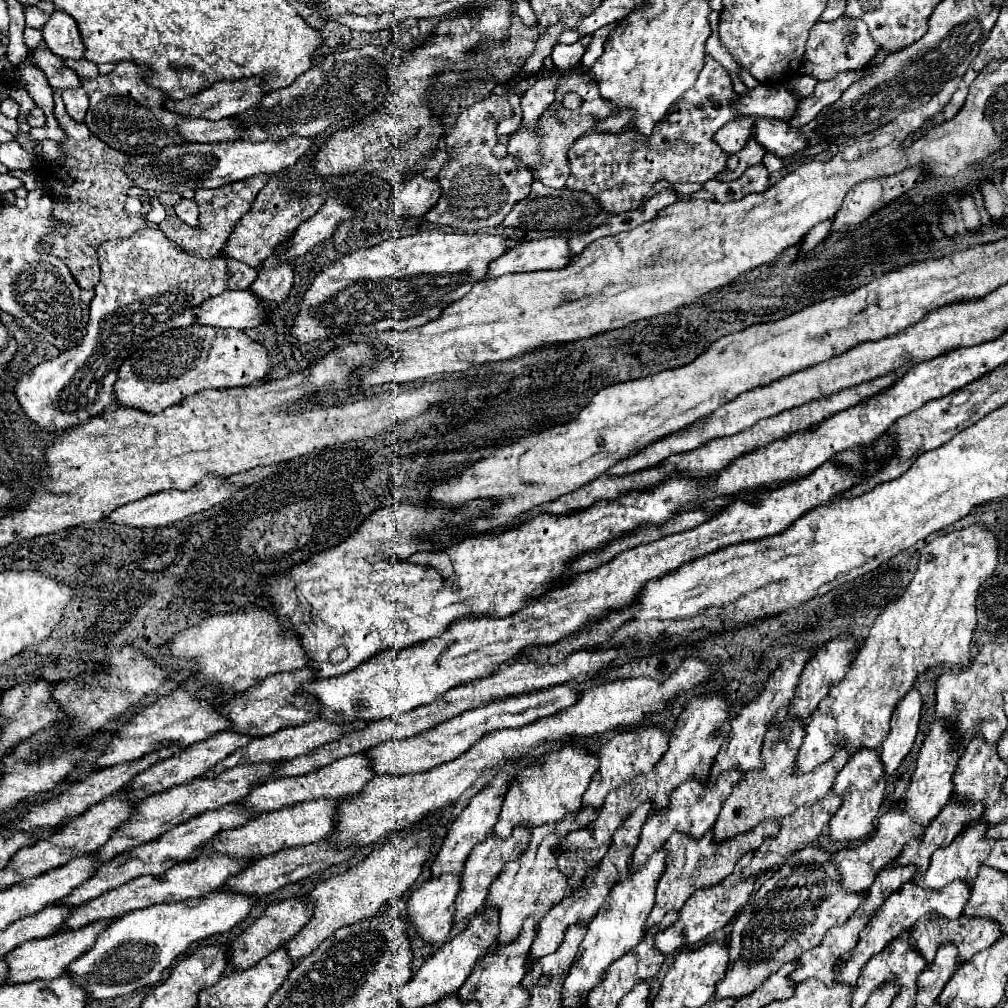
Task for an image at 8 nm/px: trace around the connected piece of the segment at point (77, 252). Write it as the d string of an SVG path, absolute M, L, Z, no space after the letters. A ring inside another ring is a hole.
M54 90L54 116L56 120L60 122L60 126L64 128L64 132L68 134L68 138L62 142L62 146L68 150L68 158L64 162L54 162L54 164L48 164L48 166L40 166L42 174L54 174L58 178L62 178L66 182L66 188L70 190L70 206L64 206L64 208L54 208L54 216L60 218L60 220L66 220L72 224L70 230L56 230L52 236L46 238L46 242L50 246L54 246L54 256L62 258L68 266L70 266L70 272L74 274L76 282L80 284L82 290L94 290L94 286L98 284L100 280L100 262L98 262L98 246L106 240L112 240L112 238L130 238L142 230L148 228L148 220L146 220L146 214L140 214L140 218L132 218L126 210L124 210L124 202L128 198L128 190L132 188L134 184L134 178L130 178L126 172L124 172L124 166L128 166L128 156L106 146L102 140L94 138L94 134L90 134L90 130L82 124L82 122L74 122L66 112L64 112L64 102L60 98L60 92Z

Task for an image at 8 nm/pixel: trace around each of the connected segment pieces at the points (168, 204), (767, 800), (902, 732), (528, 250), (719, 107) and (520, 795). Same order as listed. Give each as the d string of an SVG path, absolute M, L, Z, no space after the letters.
M158 192L158 194L156 194L156 200L158 200L164 208L174 208L174 206L182 200L182 194L178 194L178 192Z
M792 720L784 728L770 728L766 732L764 746L762 746L764 770L746 774L746 778L742 778L732 788L732 794L724 800L724 806L712 828L716 842L720 842L720 840L726 842L728 838L744 834L744 832L752 830L754 826L758 826L760 822L782 820L782 818L794 814L794 810L798 806L818 802L830 792L830 786L832 786L836 774L848 762L850 754L838 754L838 758L830 758L830 762L826 762L826 766L818 766L818 770L812 770L810 774L804 774L802 778L790 778L790 766L794 764L802 738L804 738L804 726L798 720Z
M912 688L906 694L906 698L898 702L894 710L894 718L890 722L890 734L880 750L880 758L882 758L886 774L892 774L910 752L918 732L920 708L922 708L922 698L916 688Z
M540 238L520 242L506 254L490 264L490 276L502 276L510 272L532 272L532 270L558 270L566 268L572 260L568 238Z
M710 56L704 60L704 68L698 76L698 82L688 90L662 118L650 136L642 136L640 132L634 132L634 128L626 126L620 134L610 132L586 132L580 138L576 138L568 150L568 164L570 164L570 178L566 180L568 190L576 192L588 192L594 202L612 214L620 214L626 210L634 210L642 204L642 196L652 190L652 184L658 180L666 180L670 184L674 182L706 182L716 178L726 170L728 154L712 140L716 130L722 128L726 122L740 118L738 116L738 94L732 88L730 74Z
M570 744L562 746L560 750L544 756L536 764L524 768L510 784L500 818L494 826L494 836L506 840L512 834L514 826L528 826L536 828L542 824L552 824L564 820L568 814L578 814L582 808L582 794L586 792L592 776L598 772L598 760Z

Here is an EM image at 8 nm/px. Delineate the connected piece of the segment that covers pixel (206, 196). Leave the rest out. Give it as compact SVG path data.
M256 174L256 176L246 178L242 182L232 182L230 186L220 186L220 188L214 188L214 190L196 190L196 204L200 208L200 224L202 224L202 228L194 230L194 228L182 224L176 216L168 216L164 222L160 222L160 230L172 242L176 242L178 246L194 250L202 258L212 258L226 246L226 240L228 240L230 232L240 222L240 218L250 212L256 194L266 186L266 182L268 182L266 174Z

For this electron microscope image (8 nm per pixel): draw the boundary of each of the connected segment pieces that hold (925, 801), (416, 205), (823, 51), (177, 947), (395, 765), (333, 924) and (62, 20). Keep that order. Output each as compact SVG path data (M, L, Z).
M934 722L930 728L930 734L926 736L920 754L918 754L918 762L916 762L916 770L912 774L910 786L906 796L902 798L902 812L910 814L910 818L918 824L930 826L930 822L938 816L938 812L942 810L942 806L950 800L952 796L952 786L950 786L950 774L954 774L954 766L958 762L958 750L954 748L954 736L952 732L944 726L944 722Z
M414 174L400 194L392 196L390 208L394 214L406 214L406 216L422 216L426 214L438 198L444 194L438 178L424 178L424 174Z
M838 18L834 22L818 20L810 30L810 38L806 42L802 74L812 74L816 80L830 80L836 72L866 66L866 62L870 62L870 58L874 56L874 50L878 50L878 44L874 44L874 40L870 38L868 26L864 22L850 18Z
M230 890L210 892L206 896L184 902L162 902L150 908L134 910L116 918L96 940L94 948L78 962L70 964L70 974L90 990L92 998L126 996L136 988L158 984L162 970L172 964L176 956L188 950L190 944L214 934L224 934L248 918L252 906L258 902L256 894L240 894Z
M556 684L556 686L550 686L550 688L540 690L540 692L496 700L496 702L490 702L482 708L466 710L466 712L454 716L452 720L446 720L446 722L434 726L434 730L426 730L414 738L408 738L402 742L396 740L396 742L378 744L376 748L368 750L368 756L372 758L372 768L376 774L424 772L424 770L430 770L434 766L440 766L444 762L458 758L460 754L470 750L480 738L484 738L490 732L496 732L502 728L528 726L528 724L532 724L544 716L552 716L552 714L558 714L558 712L574 706L580 700L580 696L582 696L582 690L578 686Z
M414 832L414 834L406 836L404 840L391 839L392 837L389 839L390 842L384 844L382 848L376 848L356 868L350 868L344 874L332 876L330 880L318 884L308 894L308 900L314 904L312 916L306 922L306 926L292 940L288 940L284 944L286 954L288 954L288 958L292 958L292 962L306 958L312 950L318 948L320 942L330 938L334 934L334 930L356 924L362 918L368 920L368 918L376 916L382 904L386 904L394 898L400 898L414 884L414 880L422 872L422 864L430 856L434 836L430 836L428 832Z
M54 12L42 32L44 32L46 46L56 56L64 60L82 60L84 58L86 46L84 46L82 34L78 30L76 20L72 20L68 14Z

